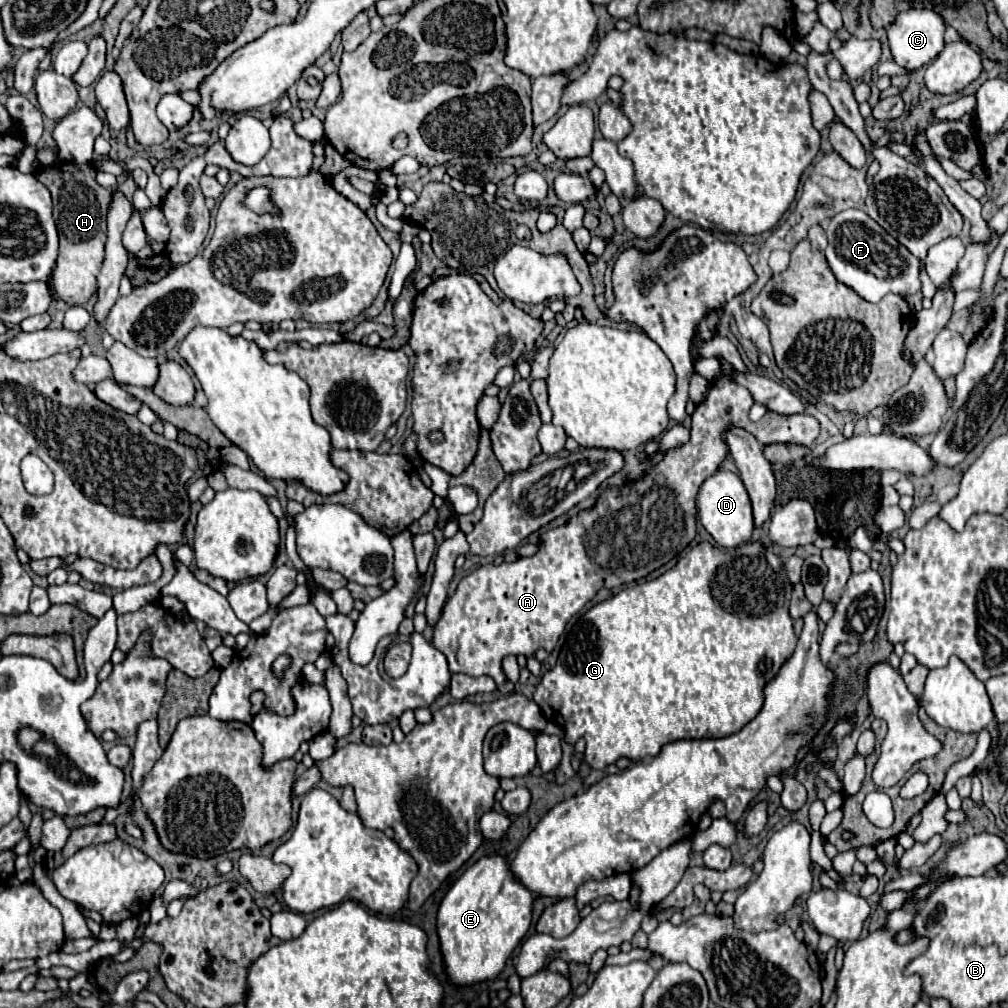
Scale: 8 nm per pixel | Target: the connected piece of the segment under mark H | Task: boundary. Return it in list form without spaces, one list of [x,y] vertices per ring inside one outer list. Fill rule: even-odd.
[[[59,164],[41,168],[35,172],[35,178],[45,184],[53,196],[53,218],[59,230],[59,258],[53,270],[53,284],[57,290],[57,298],[71,306],[85,306],[87,300],[97,292],[97,274],[103,262],[103,246],[105,246],[105,216],[109,190],[97,184],[95,166],[83,164]]]

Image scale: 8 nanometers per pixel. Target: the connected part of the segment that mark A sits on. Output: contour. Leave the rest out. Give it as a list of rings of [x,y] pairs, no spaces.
[[[717,358],[721,364],[721,376],[711,382],[707,398],[697,404],[691,416],[691,438],[687,444],[671,448],[663,454],[661,462],[657,462],[651,470],[641,474],[637,480],[627,482],[625,486],[609,486],[601,490],[593,508],[581,510],[571,516],[567,524],[547,530],[539,538],[537,554],[531,558],[519,558],[515,562],[503,562],[499,566],[485,564],[465,576],[455,592],[445,600],[441,618],[433,628],[433,644],[441,650],[449,662],[451,674],[467,674],[467,676],[491,676],[501,694],[511,694],[513,684],[503,672],[503,658],[507,656],[531,656],[537,648],[545,648],[551,652],[563,634],[571,616],[575,616],[583,606],[597,594],[601,588],[613,588],[621,584],[629,584],[645,578],[653,570],[667,564],[675,558],[693,538],[695,538],[695,522],[697,508],[695,496],[703,484],[703,480],[719,470],[723,460],[729,458],[729,446],[723,442],[723,432],[729,428],[743,428],[753,434],[761,446],[769,444],[801,444],[811,448],[819,436],[819,422],[809,414],[777,414],[767,412],[759,422],[749,420],[749,410],[753,406],[751,392],[737,384],[731,378],[735,370],[725,358]]]

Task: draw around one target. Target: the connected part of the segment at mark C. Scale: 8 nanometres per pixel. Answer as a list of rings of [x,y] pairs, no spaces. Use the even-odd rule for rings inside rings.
[[[907,10],[899,14],[899,18],[895,18],[887,36],[889,36],[889,48],[893,54],[893,60],[901,68],[913,72],[927,66],[943,50],[945,24],[943,24],[943,18],[939,18],[939,14],[935,14],[933,10]]]

